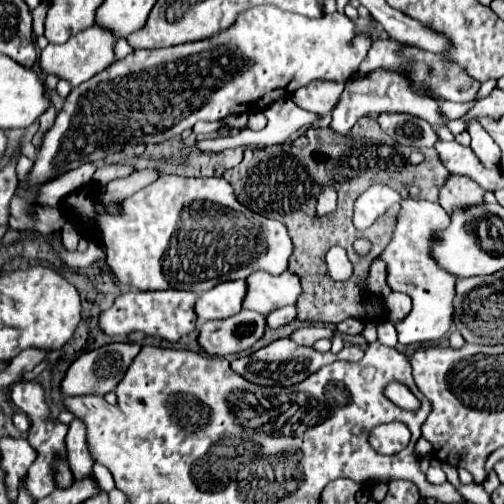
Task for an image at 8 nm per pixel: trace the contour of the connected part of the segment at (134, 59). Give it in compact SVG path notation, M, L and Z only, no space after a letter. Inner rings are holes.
M254 6L242 12L242 16L238 16L238 20L226 32L210 36L210 40L196 40L158 50L134 50L124 60L116 60L88 82L72 88L52 128L44 132L36 160L24 184L16 188L16 196L22 198L32 212L32 208L38 204L38 188L42 184L86 162L100 162L106 156L124 150L128 144L162 144L192 128L198 120L214 122L222 120L226 114L260 112L260 100L272 90L286 88L292 80L294 88L302 88L312 80L346 82L366 58L370 46L372 38L366 34L356 36L354 22L344 14L334 12L310 20L292 12L282 12L274 6Z

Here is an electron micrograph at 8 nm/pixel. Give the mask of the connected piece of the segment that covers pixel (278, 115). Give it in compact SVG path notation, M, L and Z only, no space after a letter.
M290 98L278 100L278 104L270 104L264 110L264 116L268 120L264 130L258 130L258 132L242 130L236 136L218 138L216 140L216 150L224 150L224 148L232 148L232 146L280 144L280 142L286 142L296 130L312 126L314 120L318 118L316 114L310 114L310 112L298 108Z

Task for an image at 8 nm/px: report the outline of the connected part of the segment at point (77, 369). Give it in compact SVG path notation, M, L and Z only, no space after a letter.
M116 342L116 344L106 344L102 348L84 352L82 356L78 356L70 368L66 370L64 380L60 382L60 392L64 396L80 396L80 394L96 394L96 396L106 396L108 392L112 392L118 382L124 378L128 366L132 364L132 360L136 358L136 354L140 352L138 344L126 344L126 342Z

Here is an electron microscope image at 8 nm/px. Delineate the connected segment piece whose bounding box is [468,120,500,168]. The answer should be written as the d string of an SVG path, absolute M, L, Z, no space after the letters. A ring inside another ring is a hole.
M476 120L470 122L468 134L471 137L470 147L477 155L478 160L482 162L482 166L496 168L498 160L500 160L500 148L494 144L494 140L482 130L482 126L478 126Z

